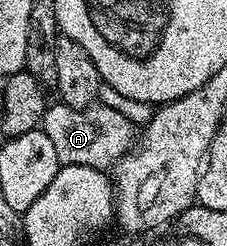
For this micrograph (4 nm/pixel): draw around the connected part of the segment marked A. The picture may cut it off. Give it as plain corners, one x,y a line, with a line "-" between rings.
61,102
53,103
47,107
41,127
52,139
61,165
92,166
102,171
113,167
135,145
138,134
136,126
128,122
124,114
101,102
92,103
84,109
68,107

